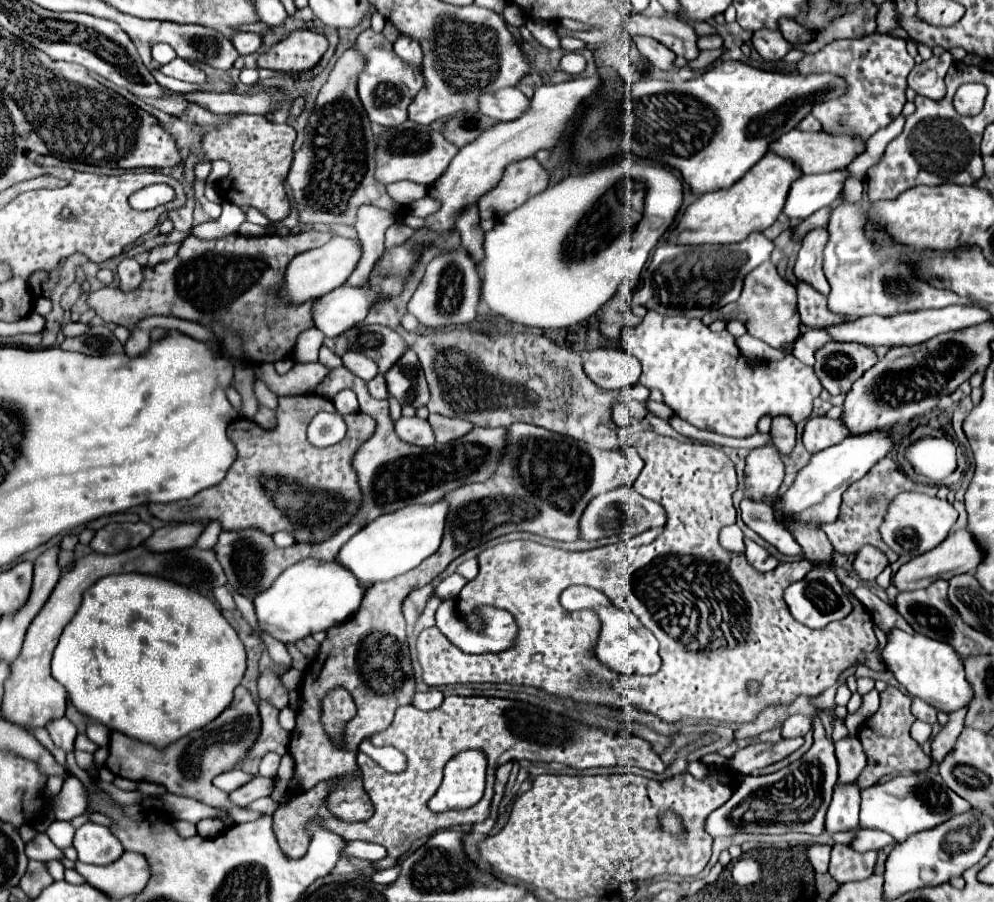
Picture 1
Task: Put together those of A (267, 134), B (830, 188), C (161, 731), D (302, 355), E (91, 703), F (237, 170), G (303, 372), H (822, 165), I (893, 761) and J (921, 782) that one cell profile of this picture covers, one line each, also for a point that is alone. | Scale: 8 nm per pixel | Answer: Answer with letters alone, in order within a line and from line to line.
A F
B
C E
D
G
H
I
J

